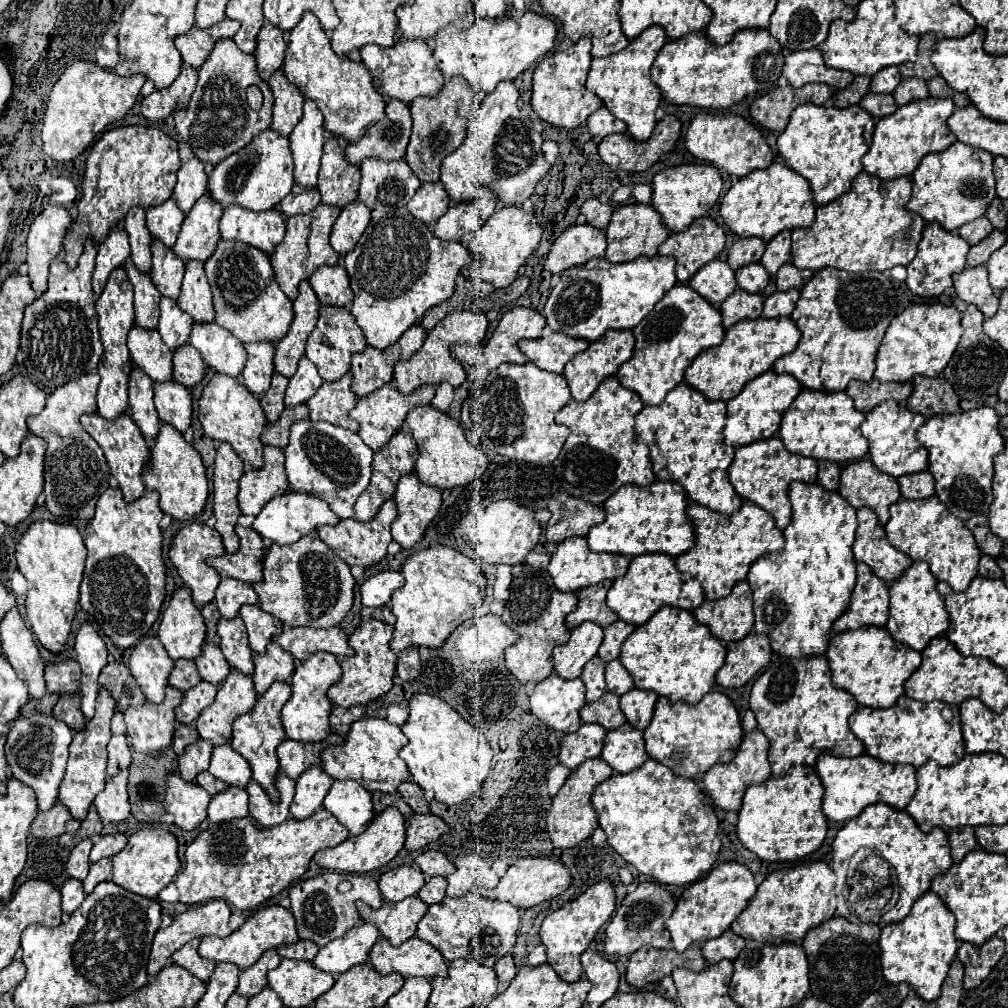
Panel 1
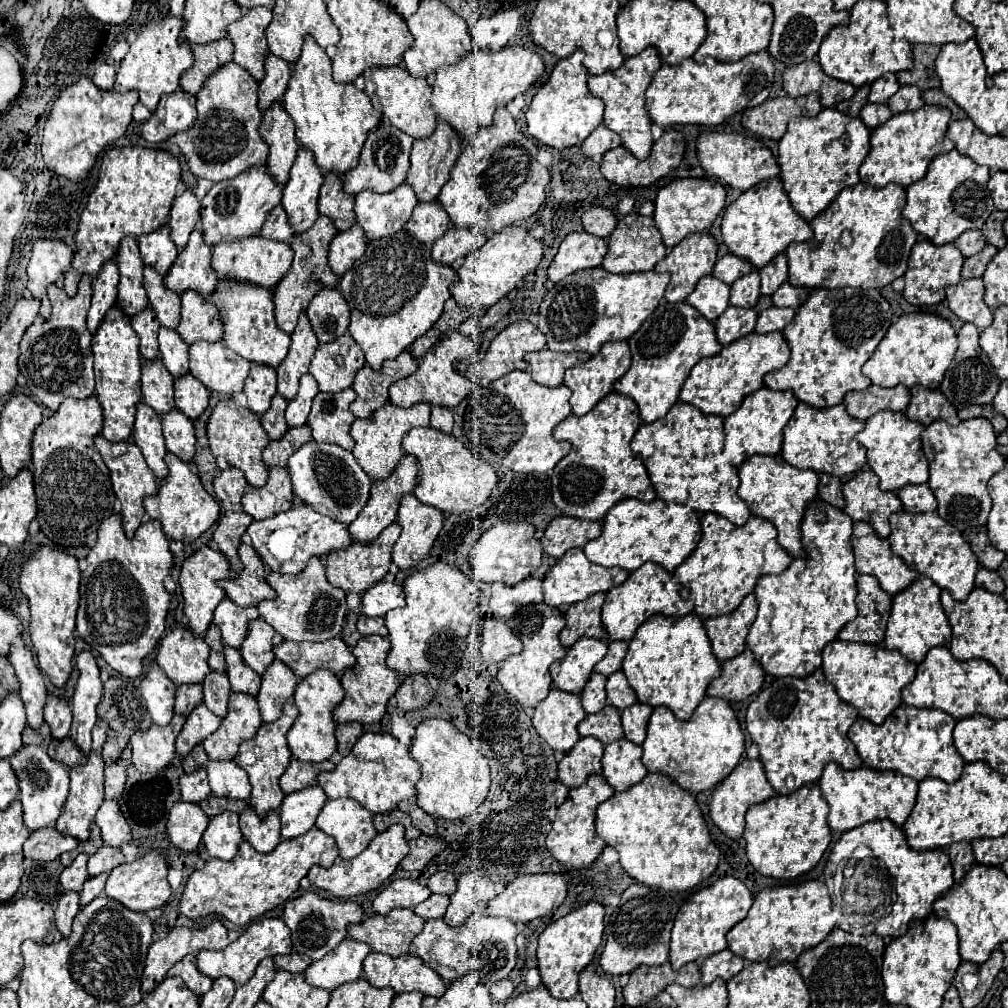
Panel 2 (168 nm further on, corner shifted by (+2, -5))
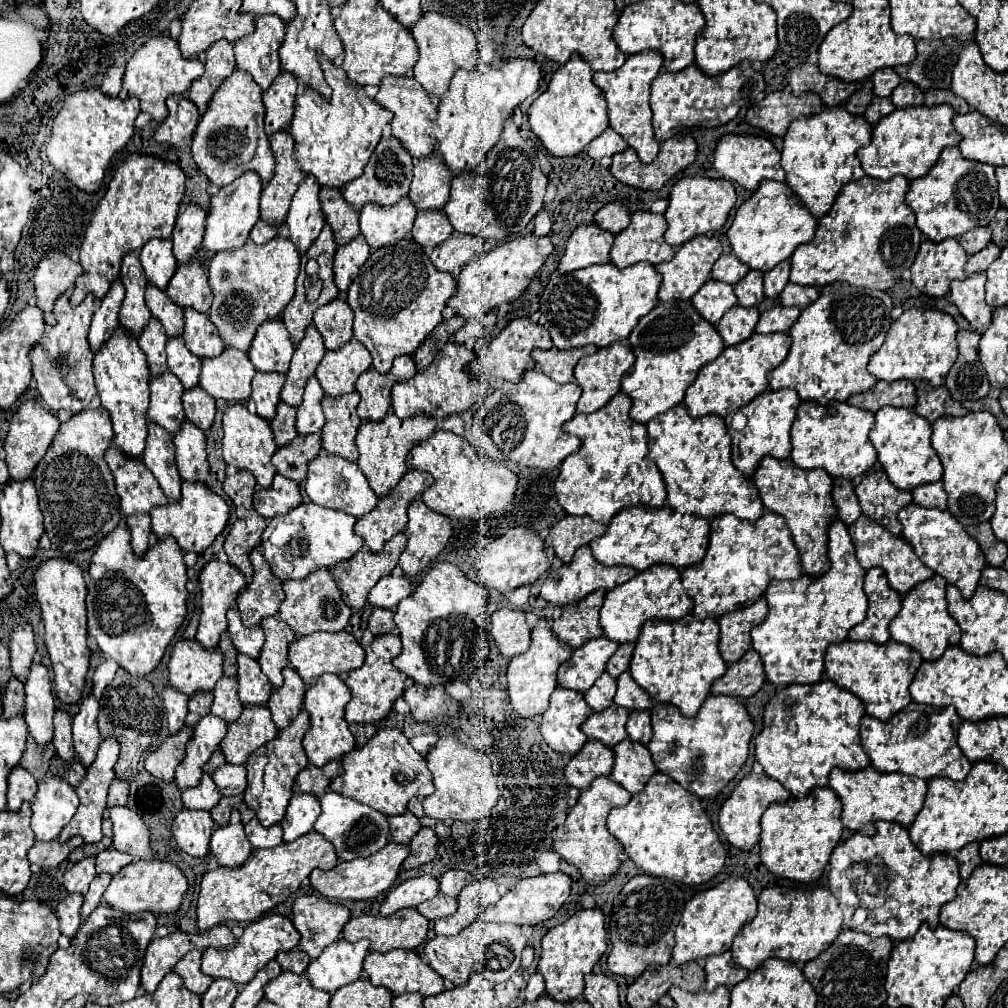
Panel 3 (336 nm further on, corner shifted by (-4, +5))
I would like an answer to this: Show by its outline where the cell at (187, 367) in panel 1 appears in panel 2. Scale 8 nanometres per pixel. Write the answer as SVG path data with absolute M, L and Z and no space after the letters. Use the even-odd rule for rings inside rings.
M191 375L179 377L175 379L175 405L191 421L197 421L197 417L209 405L209 391L205 389L205 385L201 385L201 381L193 379Z

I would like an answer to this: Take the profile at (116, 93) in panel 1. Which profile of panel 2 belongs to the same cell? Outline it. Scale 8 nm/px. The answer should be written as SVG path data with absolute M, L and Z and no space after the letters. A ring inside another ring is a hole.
M79 79L75 85L65 89L55 101L51 115L45 123L45 135L41 143L41 153L49 171L69 179L83 181L93 169L99 153L113 145L129 127L131 111L139 101L137 91L115 93L103 91L93 85L91 79Z

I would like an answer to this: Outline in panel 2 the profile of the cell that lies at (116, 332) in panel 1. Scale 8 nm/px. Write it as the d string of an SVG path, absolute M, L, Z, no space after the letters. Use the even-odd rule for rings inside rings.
M119 307L109 309L97 333L93 335L93 357L95 357L95 397L103 409L103 431L101 435L111 441L129 441L133 433L133 421L137 403L141 403L141 355L139 339L131 329L129 319L125 319Z

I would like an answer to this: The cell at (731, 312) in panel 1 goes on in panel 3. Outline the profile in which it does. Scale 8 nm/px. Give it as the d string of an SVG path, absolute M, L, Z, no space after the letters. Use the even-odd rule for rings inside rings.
M735 305L717 323L717 331L719 331L719 335L727 347L737 345L737 343L741 343L753 335L757 319L759 319L759 311L755 307Z

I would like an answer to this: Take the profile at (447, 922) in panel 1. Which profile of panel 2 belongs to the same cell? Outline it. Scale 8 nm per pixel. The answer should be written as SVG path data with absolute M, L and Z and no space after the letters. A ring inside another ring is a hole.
M471 915L465 927L453 929L443 919L433 919L425 923L425 929L413 939L415 955L437 971L445 983L453 983L465 973L485 969L485 973L495 973L499 979L505 979L517 963L515 947L515 923L505 917L485 917Z

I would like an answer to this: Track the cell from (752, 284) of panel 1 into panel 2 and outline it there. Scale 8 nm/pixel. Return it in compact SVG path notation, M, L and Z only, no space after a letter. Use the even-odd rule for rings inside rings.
M751 271L749 275L737 279L731 285L731 305L735 305L735 307L751 309L759 301L759 295L761 295L761 291L759 291L759 273L757 271Z

